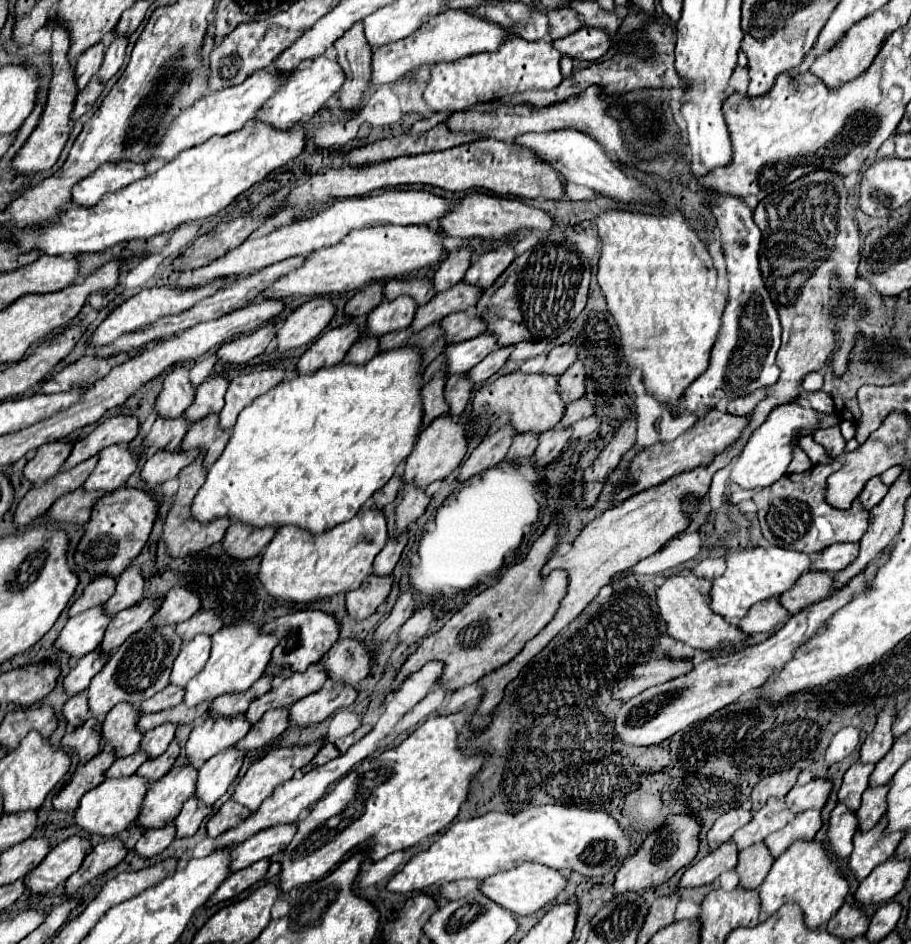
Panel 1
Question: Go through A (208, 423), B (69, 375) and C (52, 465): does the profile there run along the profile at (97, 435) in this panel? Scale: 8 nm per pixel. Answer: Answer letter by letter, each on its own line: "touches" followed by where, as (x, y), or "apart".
A: apart
B: apart
C: touches (68, 456)

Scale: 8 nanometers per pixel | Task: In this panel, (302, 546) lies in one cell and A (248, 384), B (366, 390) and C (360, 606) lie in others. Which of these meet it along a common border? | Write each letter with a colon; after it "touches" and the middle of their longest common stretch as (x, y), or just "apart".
A: apart
B: touches (326, 530)
C: touches (361, 583)

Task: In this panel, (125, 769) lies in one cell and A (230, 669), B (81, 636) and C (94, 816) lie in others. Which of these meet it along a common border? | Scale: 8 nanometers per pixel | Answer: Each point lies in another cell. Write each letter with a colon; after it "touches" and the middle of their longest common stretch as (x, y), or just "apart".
A: apart
B: apart
C: touches (120, 777)

